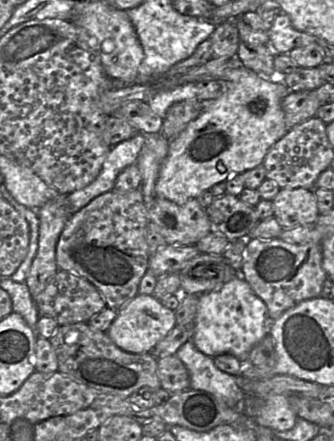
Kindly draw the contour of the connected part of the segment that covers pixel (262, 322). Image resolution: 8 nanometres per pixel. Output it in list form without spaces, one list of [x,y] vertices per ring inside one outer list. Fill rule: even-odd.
[[[241,269],[239,276],[234,277],[230,281],[226,282],[221,288],[216,289],[214,291],[204,293],[199,295],[198,300],[198,306],[197,306],[197,312],[194,319],[194,333],[192,336],[192,342],[196,346],[196,348],[202,352],[203,354],[210,356],[212,358],[218,356],[218,355],[232,355],[236,358],[238,358],[240,361],[247,361],[248,355],[251,349],[256,345],[258,342],[260,342],[267,334],[269,334],[269,322],[268,322],[268,312],[267,307],[263,300],[258,297],[255,292],[252,290],[250,285],[247,283],[247,281],[242,278],[241,276]]]

